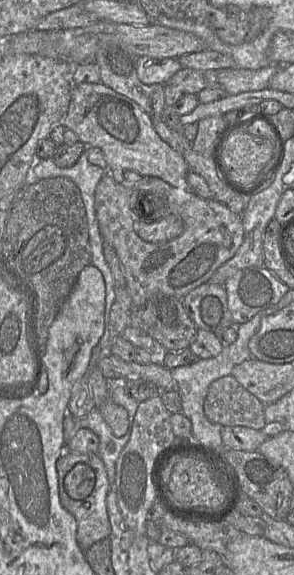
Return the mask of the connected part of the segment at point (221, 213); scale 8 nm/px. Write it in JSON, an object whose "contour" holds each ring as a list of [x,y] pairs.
{"contour":[[[126,171],[126,180],[117,182],[108,172],[98,183],[95,190],[95,211],[103,241],[110,244],[122,263],[126,287],[131,295],[131,311],[144,306],[154,296],[174,296],[182,298],[189,291],[209,281],[214,272],[231,259],[240,248],[244,230],[242,216],[233,213],[224,203],[214,199],[204,199],[190,190],[181,190],[172,185],[165,185],[165,195],[171,213],[179,214],[184,221],[184,231],[178,237],[165,242],[146,242],[134,230],[131,217],[130,188],[142,178],[134,171]]]}

